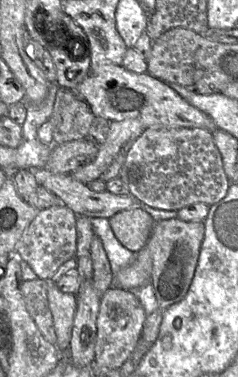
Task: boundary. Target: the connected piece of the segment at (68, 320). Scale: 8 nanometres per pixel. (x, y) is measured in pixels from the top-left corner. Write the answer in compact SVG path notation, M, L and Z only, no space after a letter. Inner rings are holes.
M49 281L47 297L57 337L56 346L60 353L64 353L72 337L77 297L74 294L60 291L53 281Z

